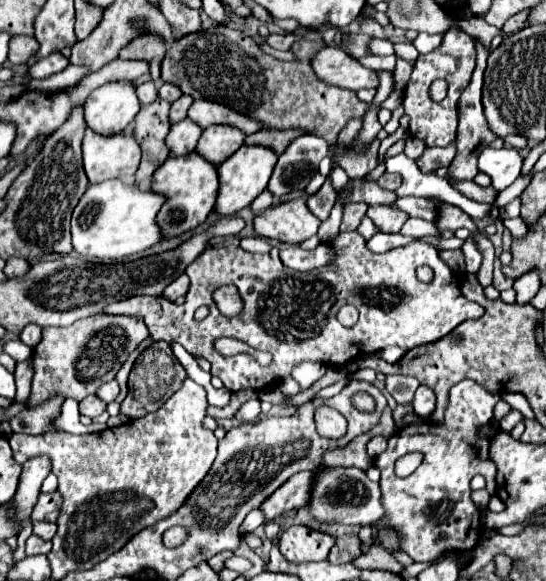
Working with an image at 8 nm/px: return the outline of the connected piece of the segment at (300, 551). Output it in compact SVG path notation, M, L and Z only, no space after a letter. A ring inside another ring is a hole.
M291 526L279 536L281 554L291 562L325 560L335 542L335 536L307 526Z

